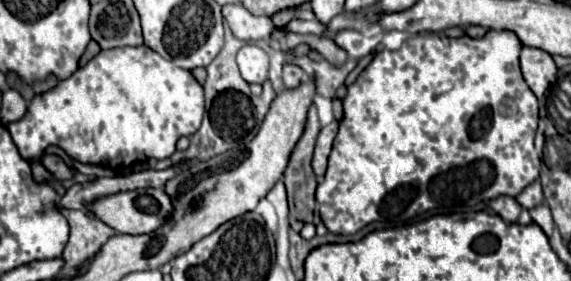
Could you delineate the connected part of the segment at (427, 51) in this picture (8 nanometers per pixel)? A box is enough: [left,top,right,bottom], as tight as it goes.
[316,30,540,234]

